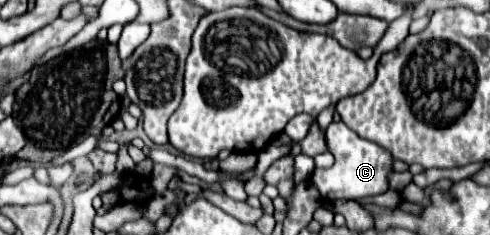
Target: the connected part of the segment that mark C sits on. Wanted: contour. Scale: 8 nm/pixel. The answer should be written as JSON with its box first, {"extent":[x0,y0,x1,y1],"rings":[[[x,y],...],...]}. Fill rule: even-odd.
{"extent":[312,121,392,201],"rings":[[[332,121],[326,129],[328,149],[334,155],[334,165],[328,169],[316,169],[312,173],[312,181],[318,187],[324,201],[334,199],[358,199],[358,197],[374,197],[388,191],[388,175],[392,167],[390,153],[386,153],[376,143],[358,137],[344,121]]]}

